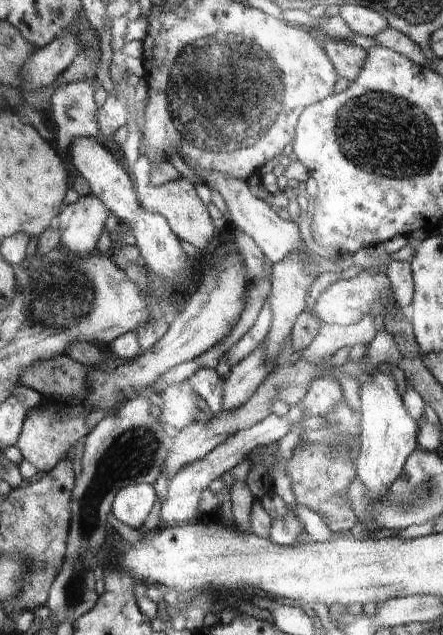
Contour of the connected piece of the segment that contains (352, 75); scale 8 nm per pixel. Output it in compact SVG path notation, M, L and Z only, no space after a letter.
M341 40L327 41L325 47L339 77L345 77L353 83L366 63L367 51L357 44Z

